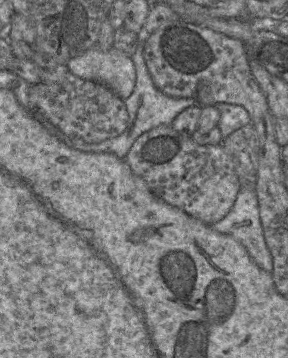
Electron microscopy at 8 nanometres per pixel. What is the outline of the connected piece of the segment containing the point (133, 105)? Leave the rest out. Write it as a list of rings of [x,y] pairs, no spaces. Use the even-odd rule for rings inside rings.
[[[144,26],[142,30],[138,33],[138,44],[135,50],[135,53],[133,54],[133,63],[136,71],[136,82],[135,82],[135,87],[132,92],[132,94],[126,99],[125,101],[125,106],[127,109],[128,113],[128,125],[124,132],[120,134],[117,137],[105,140],[100,143],[96,143],[97,145],[97,152],[89,152],[89,153],[112,153],[115,156],[117,156],[120,159],[124,159],[131,149],[132,145],[134,142],[144,133],[148,132],[151,129],[154,129],[158,126],[161,125],[170,125],[174,118],[181,113],[183,110],[192,107],[193,105],[196,104],[195,99],[192,98],[175,98],[175,97],[170,97],[162,93],[158,88],[155,86],[151,75],[147,69],[146,62],[144,59],[144,44],[146,42],[146,39],[148,38],[149,35],[144,35]]]

